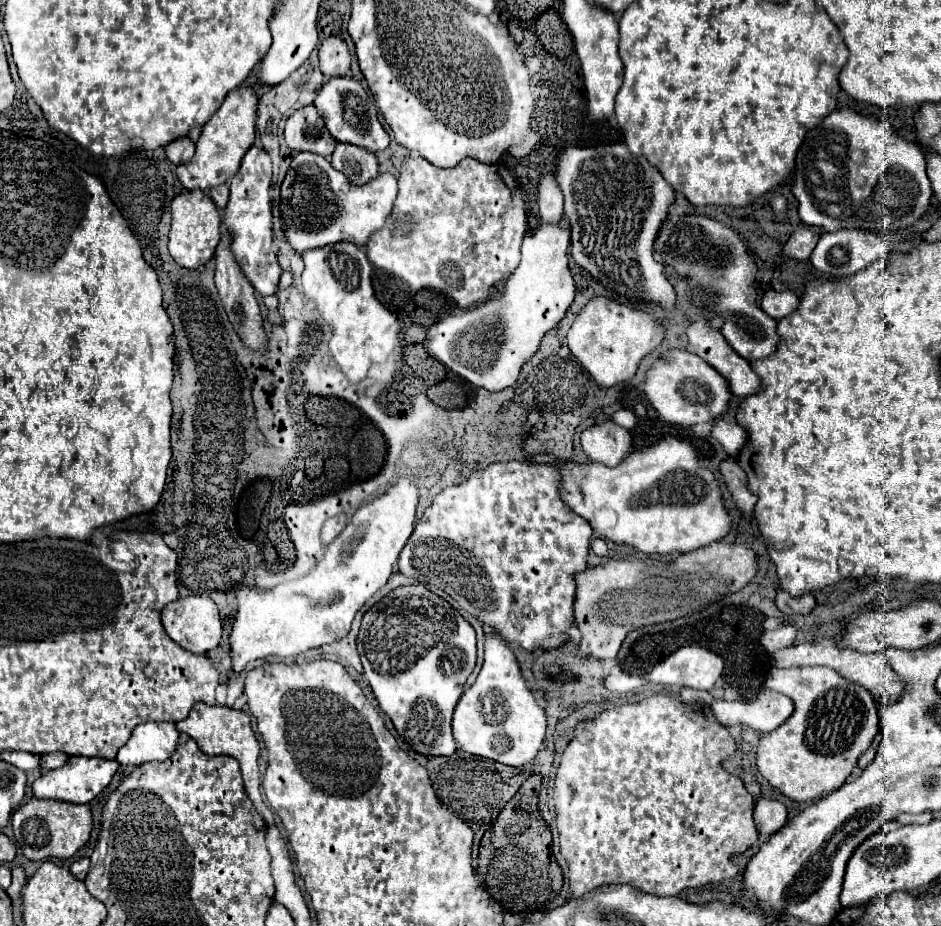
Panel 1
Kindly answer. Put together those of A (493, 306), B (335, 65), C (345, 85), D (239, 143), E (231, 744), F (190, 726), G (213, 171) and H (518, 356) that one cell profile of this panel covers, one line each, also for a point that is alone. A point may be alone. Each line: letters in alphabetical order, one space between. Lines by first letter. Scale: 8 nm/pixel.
A H
B
C
D G
E F

